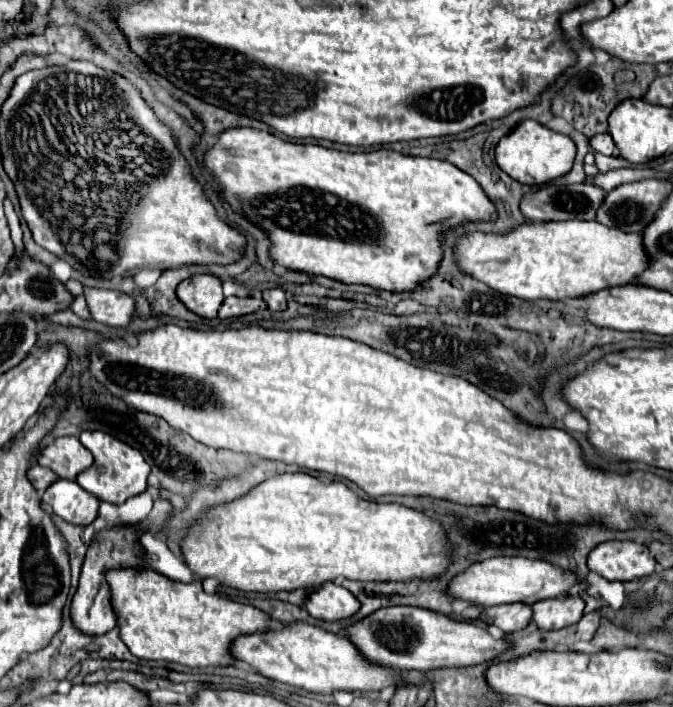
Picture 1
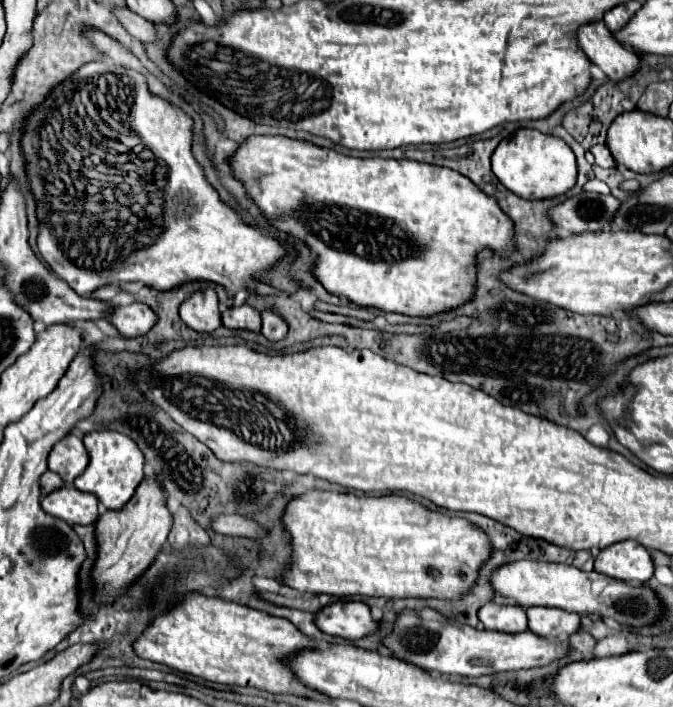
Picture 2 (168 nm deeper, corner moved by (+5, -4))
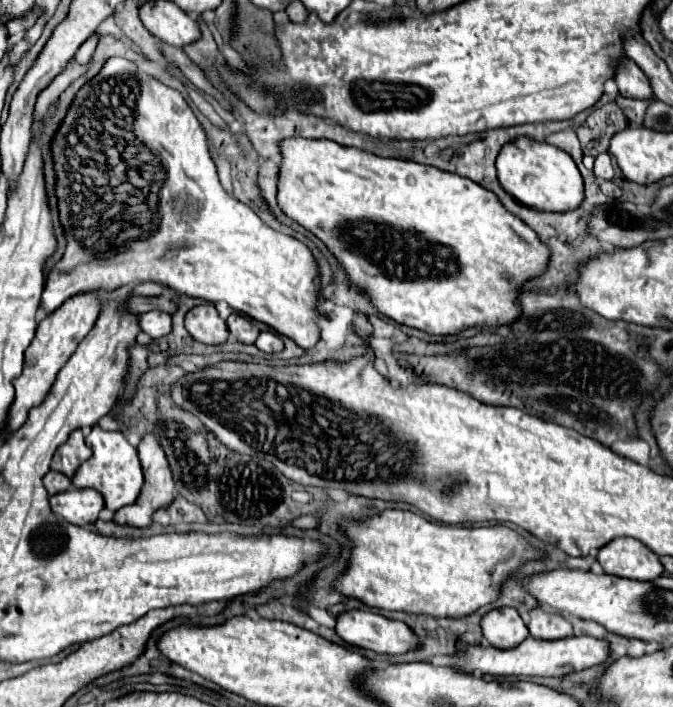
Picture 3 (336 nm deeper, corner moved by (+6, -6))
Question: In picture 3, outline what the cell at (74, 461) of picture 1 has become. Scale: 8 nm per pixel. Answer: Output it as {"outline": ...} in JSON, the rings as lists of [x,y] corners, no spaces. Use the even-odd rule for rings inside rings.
{"outline":[[[74,430],[68,438],[68,442],[64,442],[54,458],[52,458],[52,470],[66,474],[68,478],[72,478],[76,474],[76,470],[80,468],[82,462],[86,462],[92,456],[92,450],[84,444],[84,436],[82,430]]]}

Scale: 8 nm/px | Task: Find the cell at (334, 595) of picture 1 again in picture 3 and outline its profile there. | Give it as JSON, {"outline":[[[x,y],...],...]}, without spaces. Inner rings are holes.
{"outline":[[[366,610],[340,614],[336,632],[348,644],[374,650],[378,654],[406,654],[420,648],[418,636],[404,622]]]}

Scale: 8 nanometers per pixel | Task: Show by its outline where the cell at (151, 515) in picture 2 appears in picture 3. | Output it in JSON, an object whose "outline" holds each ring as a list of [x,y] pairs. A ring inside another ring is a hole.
{"outline":[[[144,434],[144,438],[138,444],[138,454],[140,454],[140,462],[142,462],[142,470],[144,470],[144,486],[134,502],[134,506],[124,506],[122,510],[118,510],[114,514],[114,520],[120,524],[128,524],[128,526],[148,526],[152,524],[152,516],[160,506],[166,506],[172,502],[174,498],[174,480],[172,480],[172,470],[170,464],[166,462],[166,454],[162,450],[162,446],[158,444],[154,434]]]}

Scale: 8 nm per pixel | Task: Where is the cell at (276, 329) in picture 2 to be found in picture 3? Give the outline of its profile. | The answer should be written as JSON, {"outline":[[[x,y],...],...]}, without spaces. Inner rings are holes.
{"outline":[[[272,330],[260,332],[260,336],[258,336],[258,340],[256,340],[256,346],[258,346],[258,350],[262,350],[262,352],[282,352],[282,350],[284,350],[282,338],[280,338],[276,332],[272,332]]]}

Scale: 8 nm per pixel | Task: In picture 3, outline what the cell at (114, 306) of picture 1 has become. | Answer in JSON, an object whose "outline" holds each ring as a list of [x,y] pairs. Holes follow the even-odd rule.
{"outline":[[[146,312],[140,316],[140,324],[142,324],[142,330],[152,336],[154,340],[156,338],[162,338],[166,334],[170,334],[172,330],[172,316],[166,314],[166,312]]]}

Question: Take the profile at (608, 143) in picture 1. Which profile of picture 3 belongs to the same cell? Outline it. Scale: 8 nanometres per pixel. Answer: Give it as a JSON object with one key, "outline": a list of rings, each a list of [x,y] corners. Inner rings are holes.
{"outline":[[[608,152],[596,156],[596,162],[594,162],[594,170],[592,172],[600,180],[612,180],[614,178],[614,166],[612,166],[612,160],[610,160]]]}

